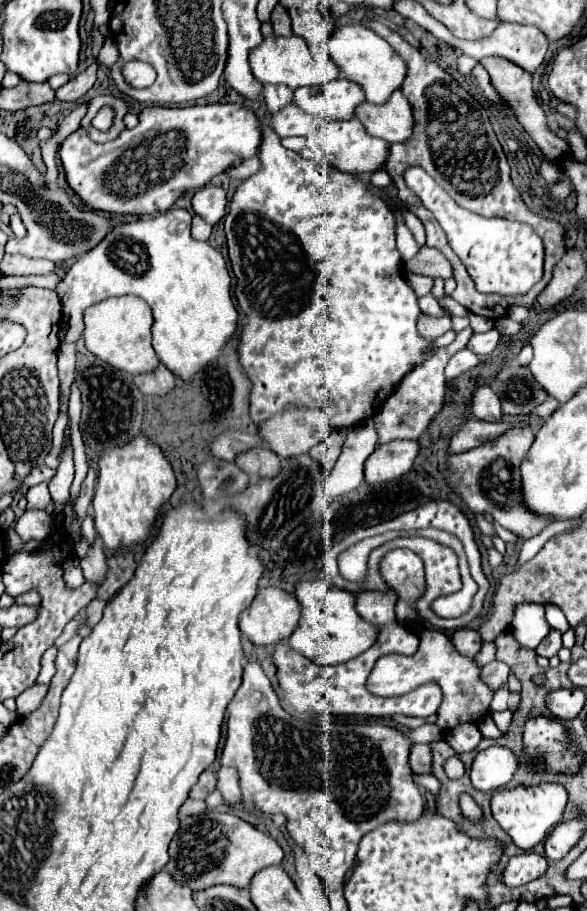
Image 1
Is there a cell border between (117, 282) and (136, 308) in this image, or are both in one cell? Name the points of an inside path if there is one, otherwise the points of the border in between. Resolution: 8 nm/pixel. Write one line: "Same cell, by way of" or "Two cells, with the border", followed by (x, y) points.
Two cells, with the border (88, 309), (89, 306), (105, 301), (107, 298), (124, 295), (142, 298), (149, 305), (154, 318), (152, 345)

